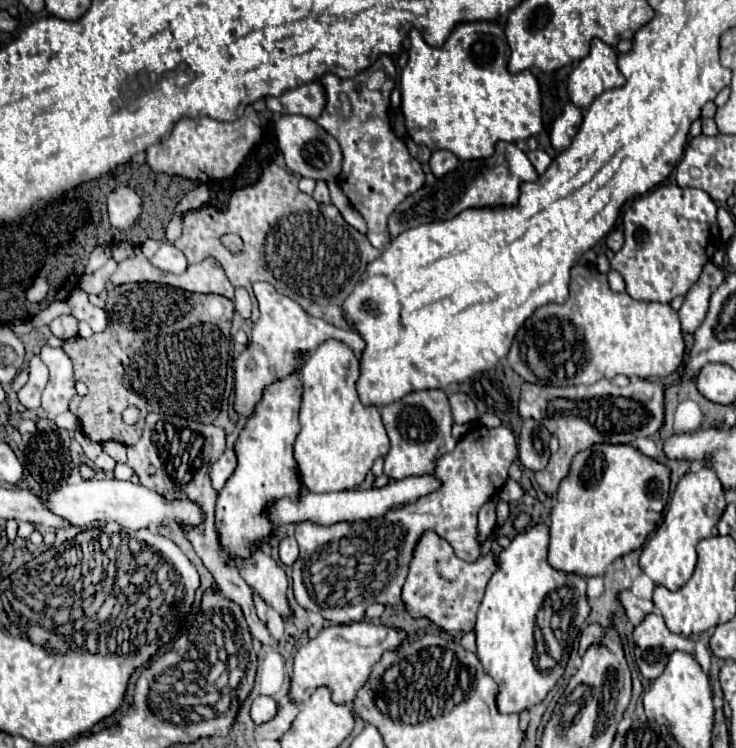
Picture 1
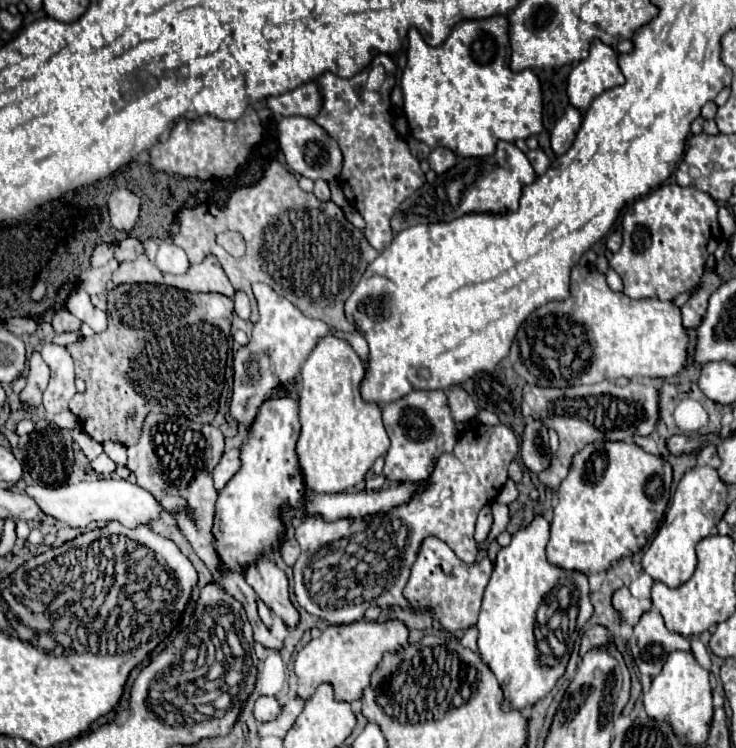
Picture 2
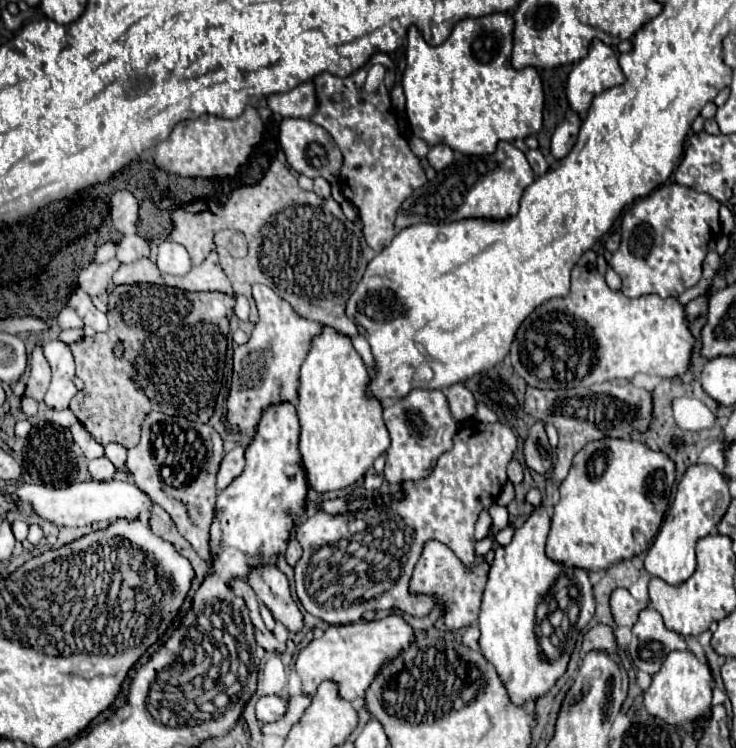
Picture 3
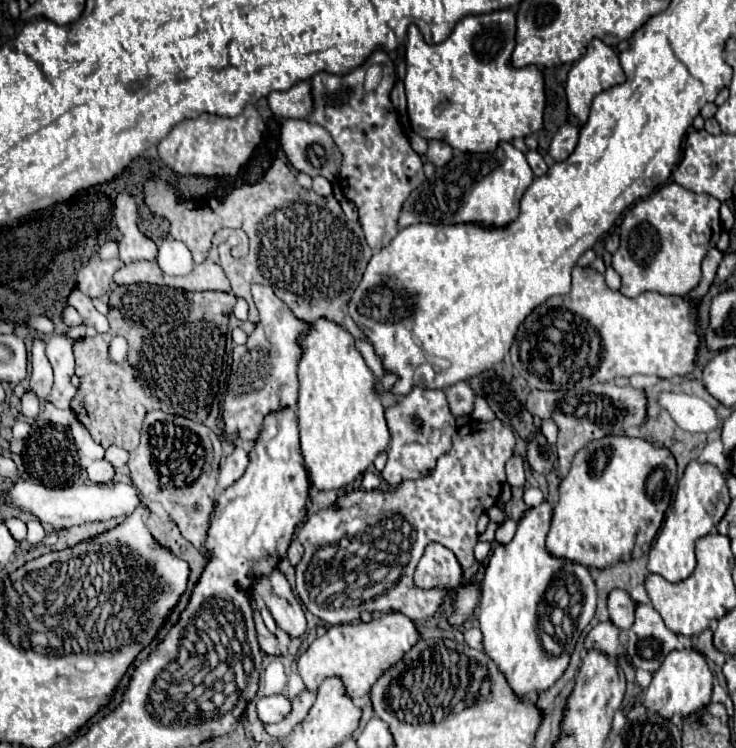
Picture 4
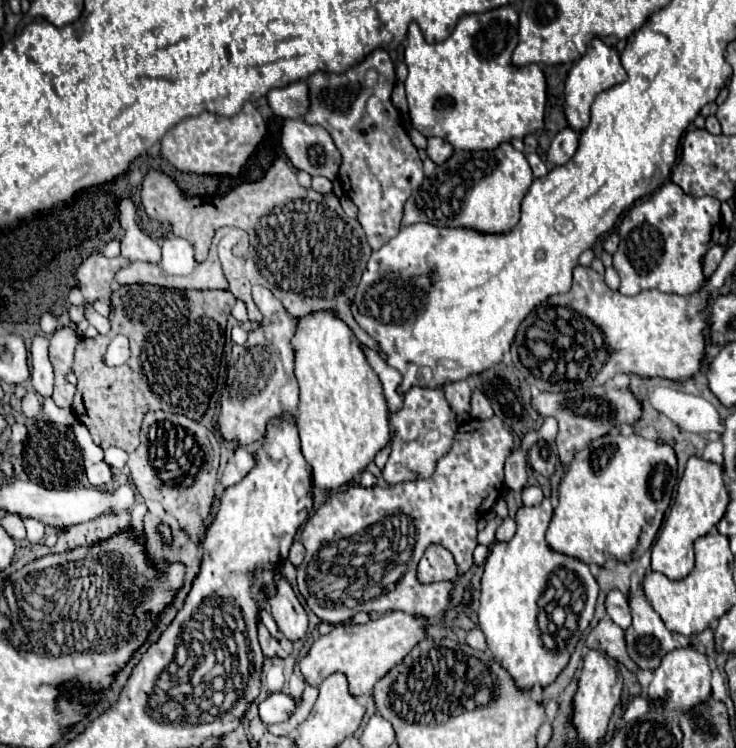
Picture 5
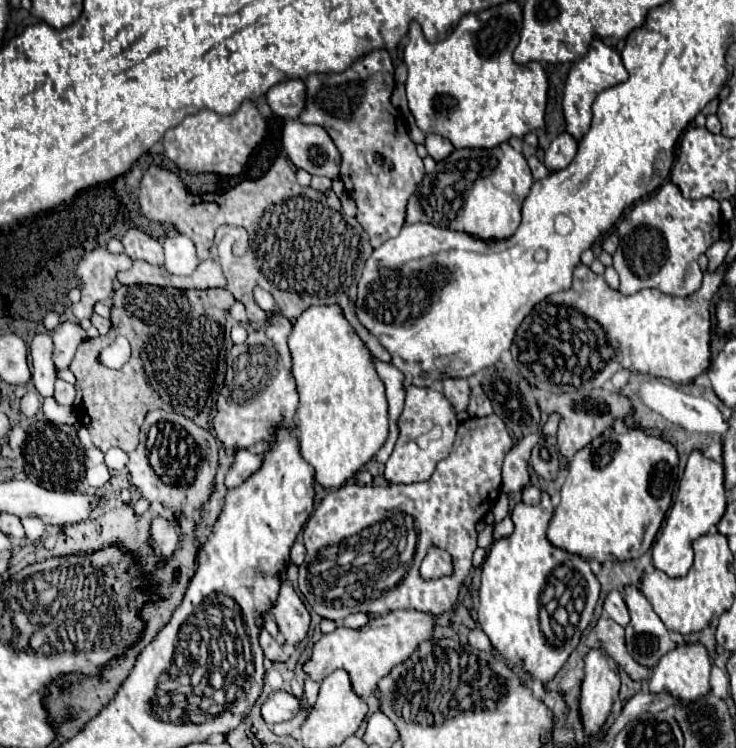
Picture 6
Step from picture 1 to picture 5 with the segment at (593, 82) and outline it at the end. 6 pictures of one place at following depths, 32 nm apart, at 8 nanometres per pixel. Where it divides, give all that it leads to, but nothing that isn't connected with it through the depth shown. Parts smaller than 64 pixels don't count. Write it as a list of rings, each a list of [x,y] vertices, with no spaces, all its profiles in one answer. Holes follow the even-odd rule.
[[[594,38],[588,46],[588,52],[580,58],[580,62],[576,62],[570,72],[568,72],[568,78],[566,78],[566,88],[564,88],[564,114],[566,114],[566,120],[568,120],[568,128],[574,130],[576,134],[582,134],[588,124],[590,124],[590,106],[594,102],[594,98],[606,90],[606,88],[612,88],[620,82],[624,82],[628,78],[622,62],[620,62],[620,56],[616,50],[608,48],[602,40]]]

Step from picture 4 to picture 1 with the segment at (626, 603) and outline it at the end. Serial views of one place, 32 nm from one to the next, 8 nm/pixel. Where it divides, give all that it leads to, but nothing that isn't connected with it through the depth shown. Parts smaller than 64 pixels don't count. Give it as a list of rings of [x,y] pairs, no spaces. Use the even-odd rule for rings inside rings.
[[[622,590],[618,594],[618,602],[620,606],[624,608],[626,612],[626,618],[632,626],[638,626],[642,622],[642,616],[650,614],[654,610],[654,604],[652,600],[642,600],[642,598],[636,598],[630,590]]]

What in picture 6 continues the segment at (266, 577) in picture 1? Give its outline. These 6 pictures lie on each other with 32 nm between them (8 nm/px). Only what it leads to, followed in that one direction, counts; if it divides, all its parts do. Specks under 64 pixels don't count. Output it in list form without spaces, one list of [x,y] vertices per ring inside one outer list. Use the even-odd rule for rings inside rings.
[[[282,582],[280,596],[272,608],[272,614],[282,636],[286,638],[286,644],[296,646],[306,638],[310,628],[310,610],[294,592],[290,582]]]

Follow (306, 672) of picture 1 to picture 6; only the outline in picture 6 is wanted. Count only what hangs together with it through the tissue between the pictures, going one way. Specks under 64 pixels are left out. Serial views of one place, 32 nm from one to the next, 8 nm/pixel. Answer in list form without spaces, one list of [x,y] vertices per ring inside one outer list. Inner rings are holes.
[[[398,610],[390,612],[386,616],[372,618],[366,626],[352,630],[338,626],[334,632],[324,634],[312,650],[312,658],[304,664],[304,670],[314,680],[322,680],[330,672],[342,668],[350,672],[350,680],[354,684],[354,692],[358,696],[366,698],[370,692],[376,692],[376,686],[380,678],[390,674],[394,666],[400,666],[404,660],[408,660],[422,642],[430,640],[436,628],[438,616],[432,612],[420,612],[420,610]]]

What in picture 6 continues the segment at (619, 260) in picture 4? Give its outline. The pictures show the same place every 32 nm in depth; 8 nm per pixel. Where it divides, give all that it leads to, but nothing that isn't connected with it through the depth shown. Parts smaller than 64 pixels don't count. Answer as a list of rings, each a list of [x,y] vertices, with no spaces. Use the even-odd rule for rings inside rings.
[[[672,182],[662,184],[648,200],[636,202],[626,222],[618,224],[620,244],[614,252],[614,270],[620,276],[620,292],[630,296],[644,288],[656,288],[670,296],[690,296],[702,284],[698,258],[720,238],[720,202],[702,198],[686,200]]]

